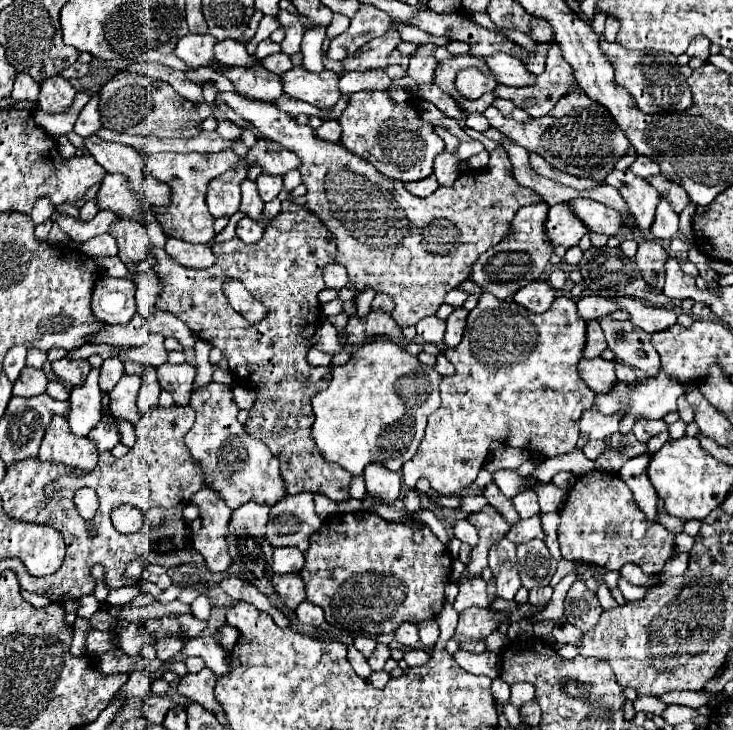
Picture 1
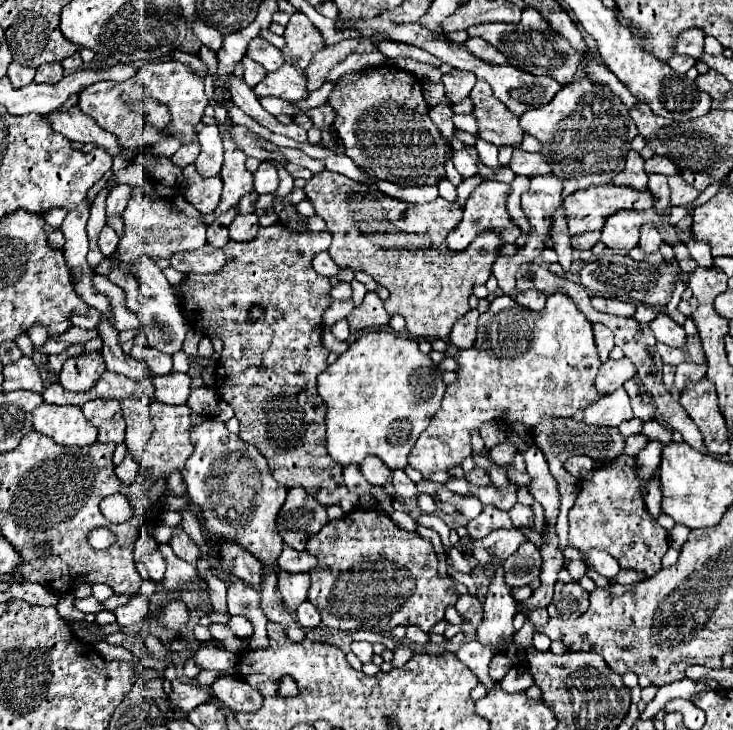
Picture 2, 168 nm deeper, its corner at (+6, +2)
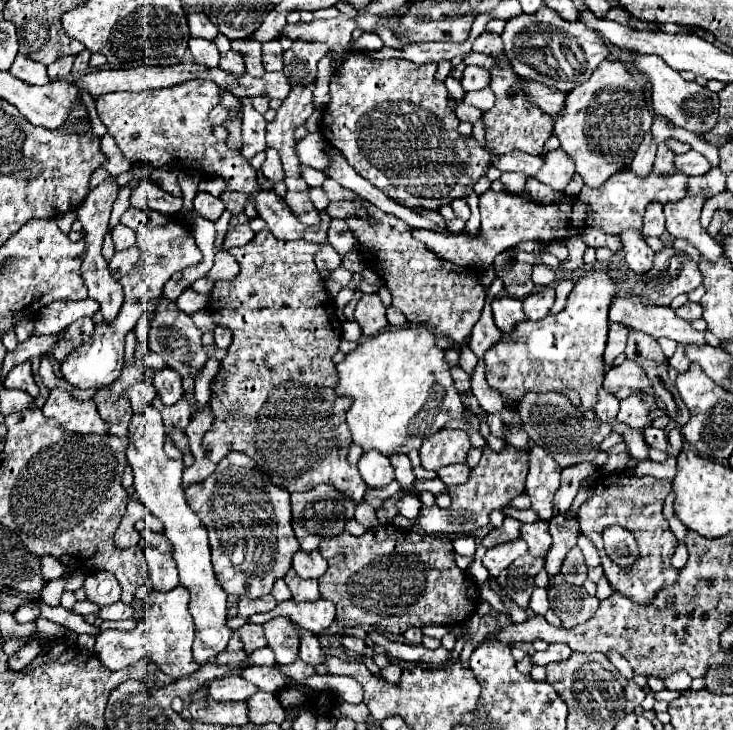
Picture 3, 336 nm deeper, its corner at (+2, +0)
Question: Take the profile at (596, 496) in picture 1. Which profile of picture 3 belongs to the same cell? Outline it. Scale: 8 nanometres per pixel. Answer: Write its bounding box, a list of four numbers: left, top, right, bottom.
[579,474,679,606]

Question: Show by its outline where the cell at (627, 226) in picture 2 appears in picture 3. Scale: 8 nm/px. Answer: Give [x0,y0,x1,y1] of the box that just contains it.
[619,230,655,274]

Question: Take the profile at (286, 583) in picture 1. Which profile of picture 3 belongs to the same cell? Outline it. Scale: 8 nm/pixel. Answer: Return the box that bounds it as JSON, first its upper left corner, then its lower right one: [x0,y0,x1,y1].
[283,570,321,602]

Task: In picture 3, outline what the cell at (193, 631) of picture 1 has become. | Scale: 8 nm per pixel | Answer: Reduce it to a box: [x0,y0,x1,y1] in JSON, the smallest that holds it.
[237,624,267,652]

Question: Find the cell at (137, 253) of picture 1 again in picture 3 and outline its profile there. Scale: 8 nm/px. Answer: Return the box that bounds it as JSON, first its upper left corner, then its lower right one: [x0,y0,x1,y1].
[149,298,207,378]

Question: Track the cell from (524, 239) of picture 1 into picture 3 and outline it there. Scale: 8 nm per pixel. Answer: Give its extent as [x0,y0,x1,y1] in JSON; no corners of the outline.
[535,148,575,192]

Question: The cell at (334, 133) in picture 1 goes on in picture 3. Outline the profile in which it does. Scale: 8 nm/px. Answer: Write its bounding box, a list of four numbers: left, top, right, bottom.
[297,132,329,172]

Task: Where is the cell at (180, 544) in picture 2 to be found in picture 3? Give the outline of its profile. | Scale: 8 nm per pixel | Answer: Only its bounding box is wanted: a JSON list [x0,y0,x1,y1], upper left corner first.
[127,406,233,664]

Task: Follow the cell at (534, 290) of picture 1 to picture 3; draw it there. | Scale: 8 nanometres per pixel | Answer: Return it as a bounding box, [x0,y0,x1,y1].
[523,286,555,320]

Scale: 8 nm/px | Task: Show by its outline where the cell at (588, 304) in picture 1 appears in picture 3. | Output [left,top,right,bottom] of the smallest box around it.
[609,298,707,344]

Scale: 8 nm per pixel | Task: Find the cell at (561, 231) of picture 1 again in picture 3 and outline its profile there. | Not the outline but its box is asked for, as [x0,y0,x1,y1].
[579,172,687,234]

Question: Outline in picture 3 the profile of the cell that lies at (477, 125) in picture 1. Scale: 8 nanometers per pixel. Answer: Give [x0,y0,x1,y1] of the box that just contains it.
[455,104,481,122]

